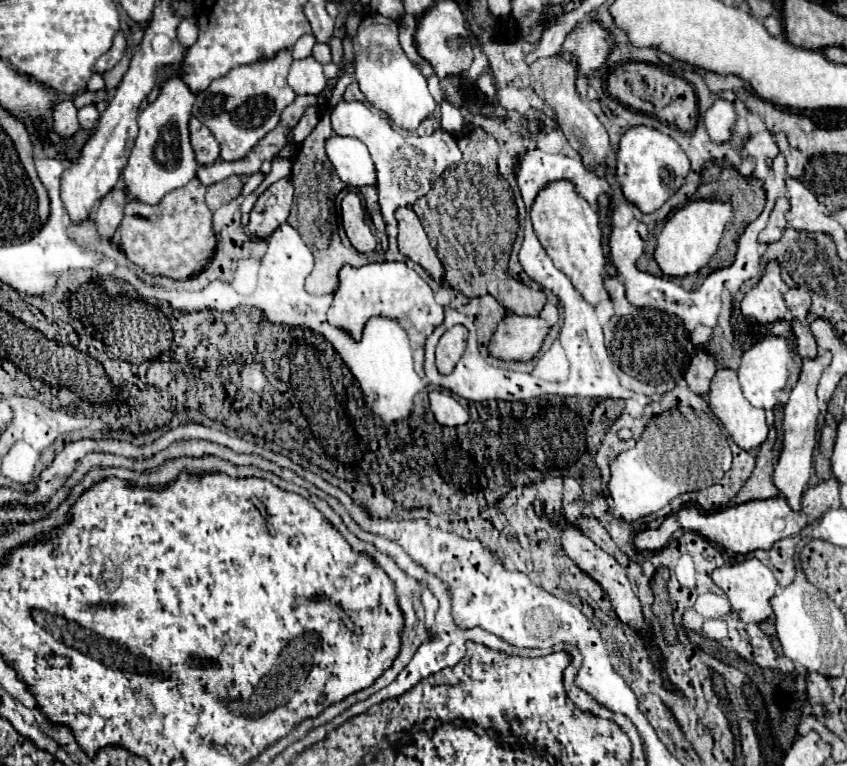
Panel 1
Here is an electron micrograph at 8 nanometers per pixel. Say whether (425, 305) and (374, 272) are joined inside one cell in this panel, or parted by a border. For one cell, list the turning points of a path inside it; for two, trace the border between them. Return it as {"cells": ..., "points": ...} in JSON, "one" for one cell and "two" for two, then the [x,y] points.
{"cells":"one","points":[[401,284]]}

